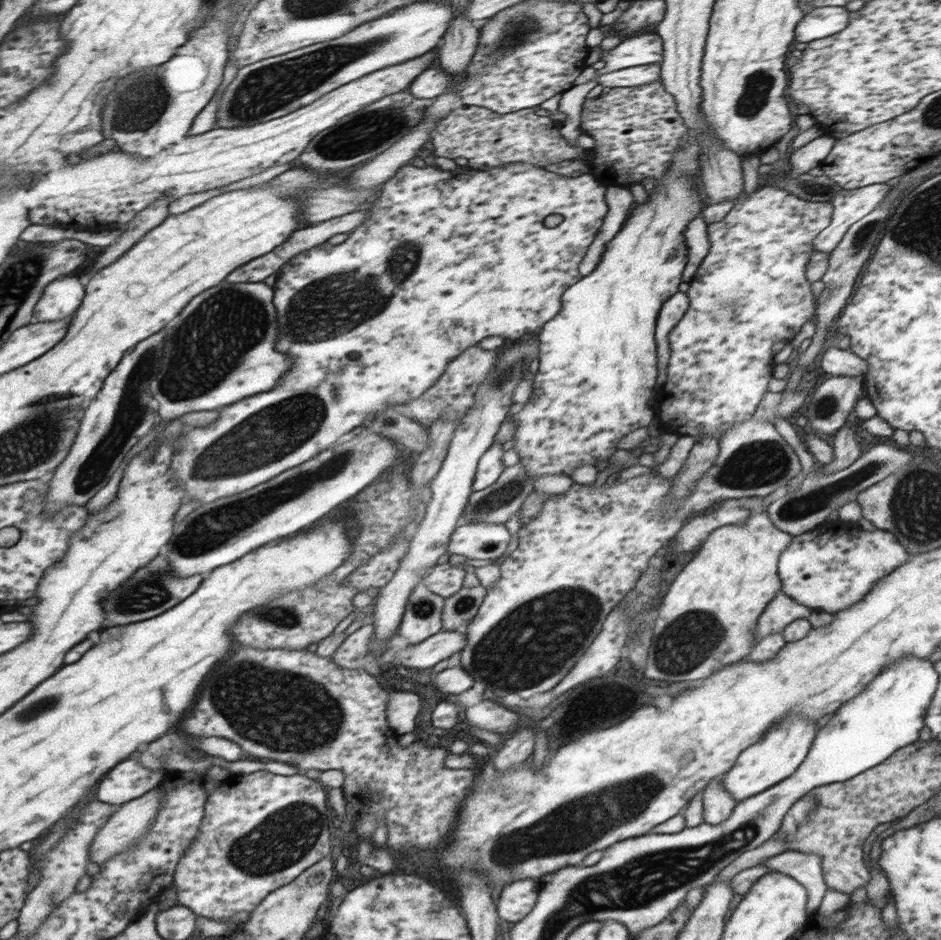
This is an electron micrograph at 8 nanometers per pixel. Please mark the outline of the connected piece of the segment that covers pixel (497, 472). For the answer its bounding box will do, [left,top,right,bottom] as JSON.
[473,443,504,491]

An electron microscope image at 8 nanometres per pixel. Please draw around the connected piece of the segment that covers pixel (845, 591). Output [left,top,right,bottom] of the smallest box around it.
[778,528,908,614]

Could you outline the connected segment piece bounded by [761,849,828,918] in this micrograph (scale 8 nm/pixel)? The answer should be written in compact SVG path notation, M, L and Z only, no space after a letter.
M786 850L761 860L761 864L794 878L804 885L808 893L807 916L814 915L828 889L822 869L823 859L818 854Z

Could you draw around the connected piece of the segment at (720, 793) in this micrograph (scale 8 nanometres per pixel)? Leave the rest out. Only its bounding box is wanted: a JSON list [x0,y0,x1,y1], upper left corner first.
[703,777,737,825]

